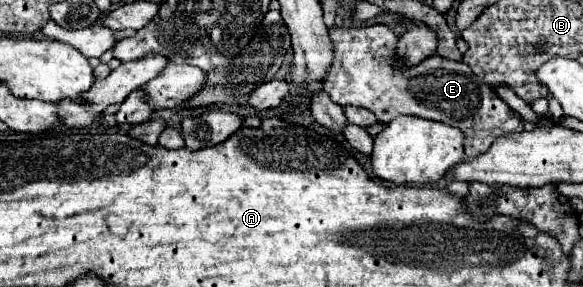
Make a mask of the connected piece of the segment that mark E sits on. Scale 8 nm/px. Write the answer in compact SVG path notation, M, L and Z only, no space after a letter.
M365 26L365 28L331 28L329 38L335 46L335 60L329 70L329 78L325 80L325 92L329 98L339 104L339 106L359 106L371 110L377 120L389 124L393 118L401 114L409 116L419 116L427 120L437 120L449 126L459 128L465 134L465 156L467 158L477 158L485 150L489 150L489 144L495 142L501 134L509 132L523 132L523 118L513 112L481 78L477 78L465 62L453 62L441 56L431 56L425 58L421 64L413 68L401 68L399 62L393 60L395 46L397 46L397 36L391 28L387 26Z

